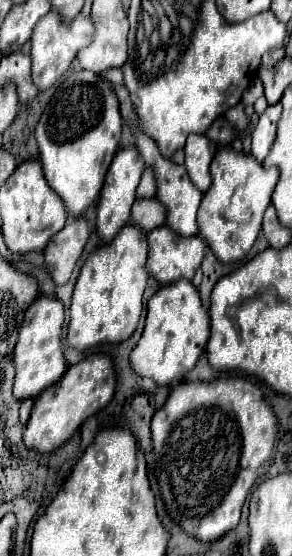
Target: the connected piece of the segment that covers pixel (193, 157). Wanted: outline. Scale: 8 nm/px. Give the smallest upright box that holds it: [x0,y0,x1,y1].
[186,134,216,192]

